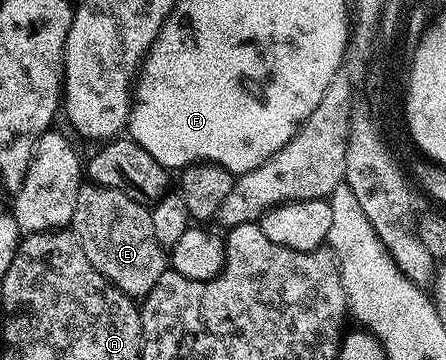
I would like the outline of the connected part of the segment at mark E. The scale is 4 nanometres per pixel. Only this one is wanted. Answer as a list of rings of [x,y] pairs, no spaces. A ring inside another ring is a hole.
[[[97,185],[83,186],[80,197],[76,197],[76,213],[72,224],[74,236],[80,241],[88,261],[92,261],[92,269],[96,269],[112,285],[116,285],[123,293],[131,297],[145,297],[160,281],[160,277],[168,269],[168,251],[156,241],[156,232],[152,229],[150,207],[144,203],[132,201],[122,191],[111,187]]]

